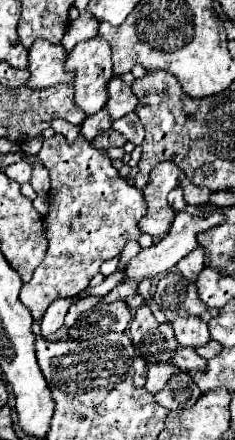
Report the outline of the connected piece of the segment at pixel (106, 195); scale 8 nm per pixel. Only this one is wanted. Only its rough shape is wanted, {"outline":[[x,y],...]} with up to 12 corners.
{"outline":[[44,140],[48,252],[20,290],[36,322],[138,240],[142,192],[106,150]]}

